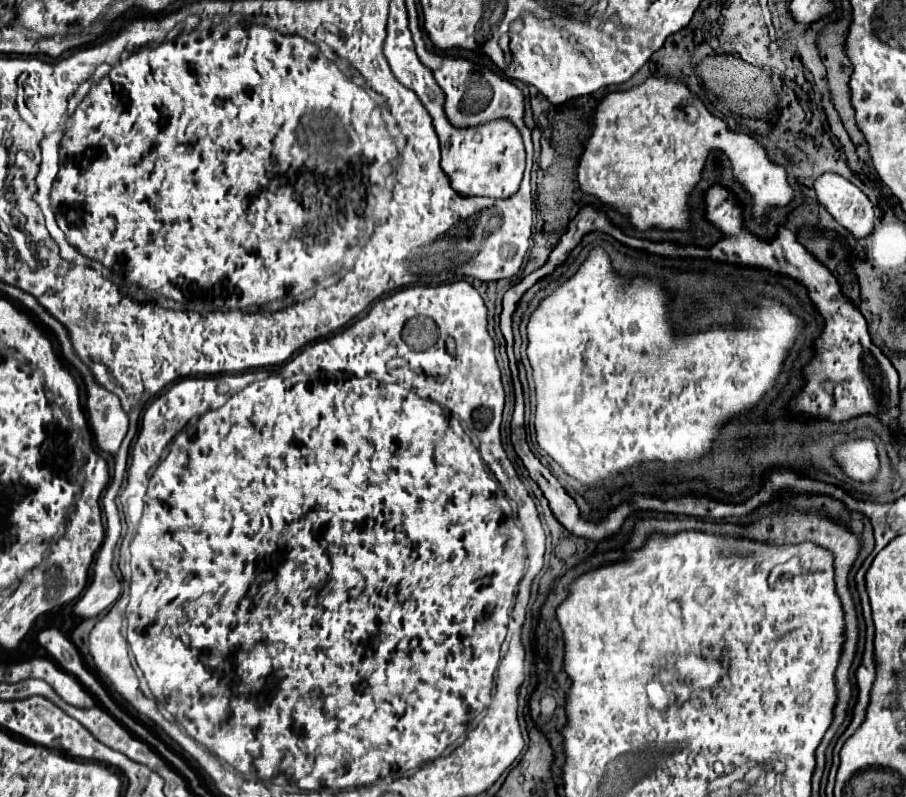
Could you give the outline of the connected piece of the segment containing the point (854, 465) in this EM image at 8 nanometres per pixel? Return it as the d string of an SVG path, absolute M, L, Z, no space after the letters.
M868 439L840 445L836 449L836 459L842 465L844 473L856 481L872 481L880 469L876 445Z

